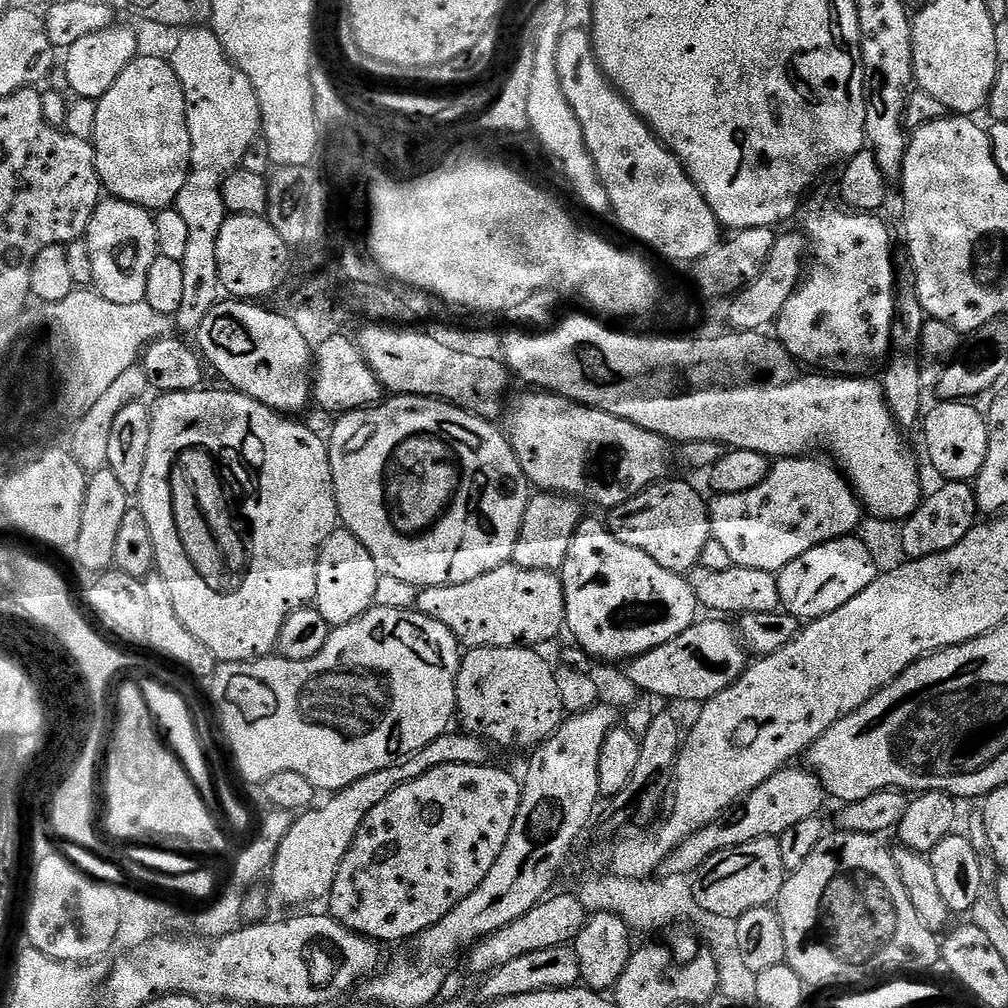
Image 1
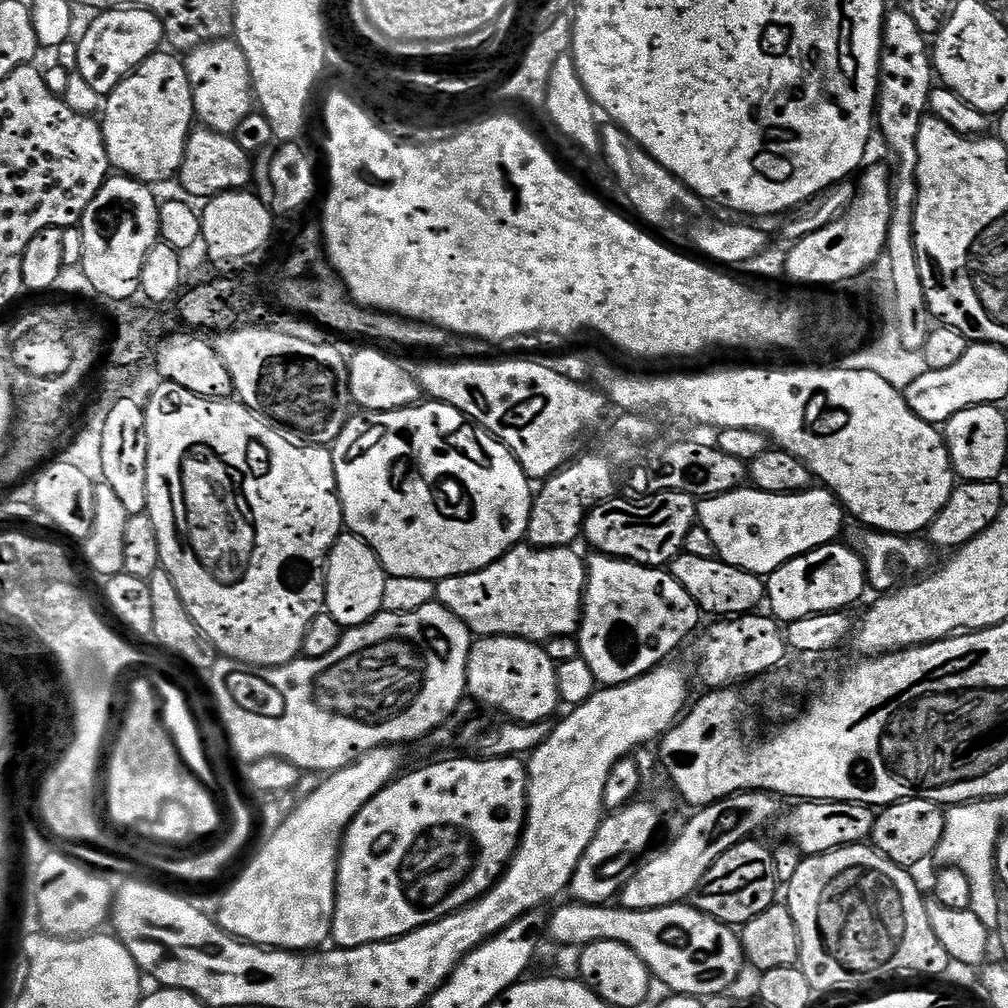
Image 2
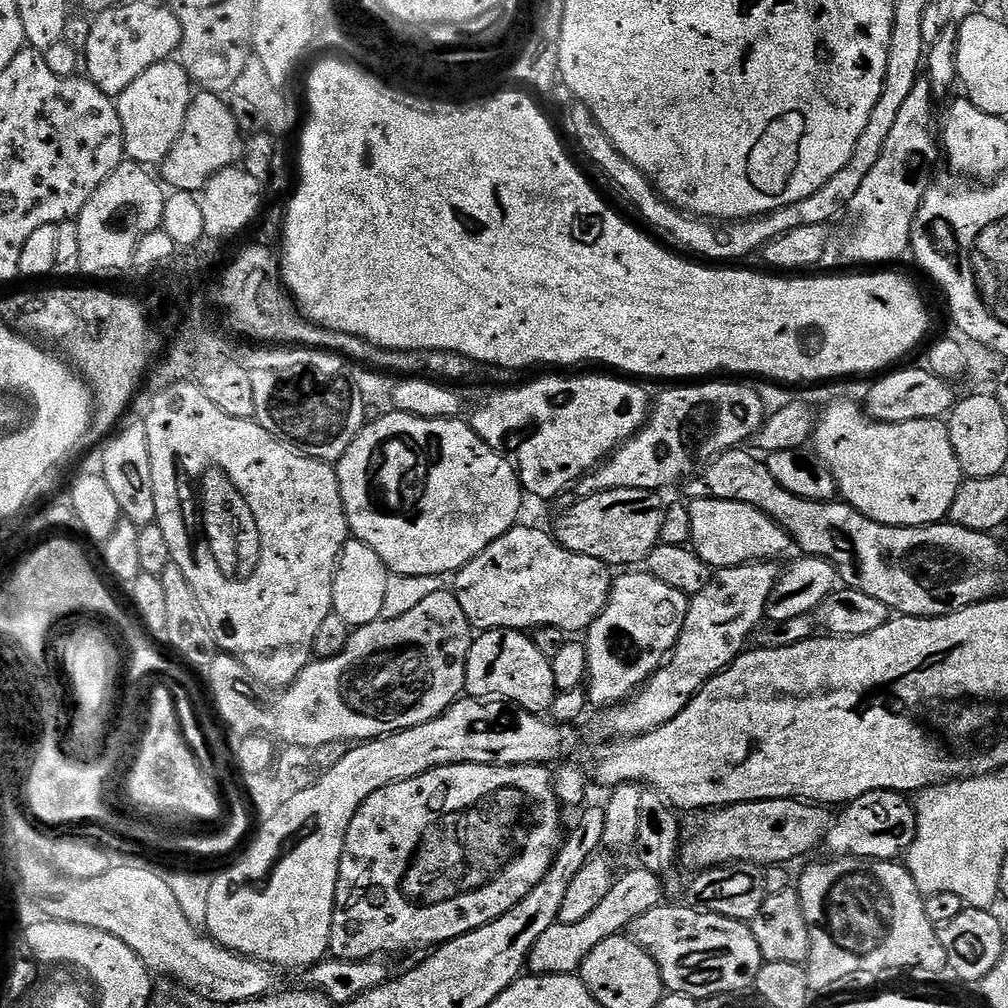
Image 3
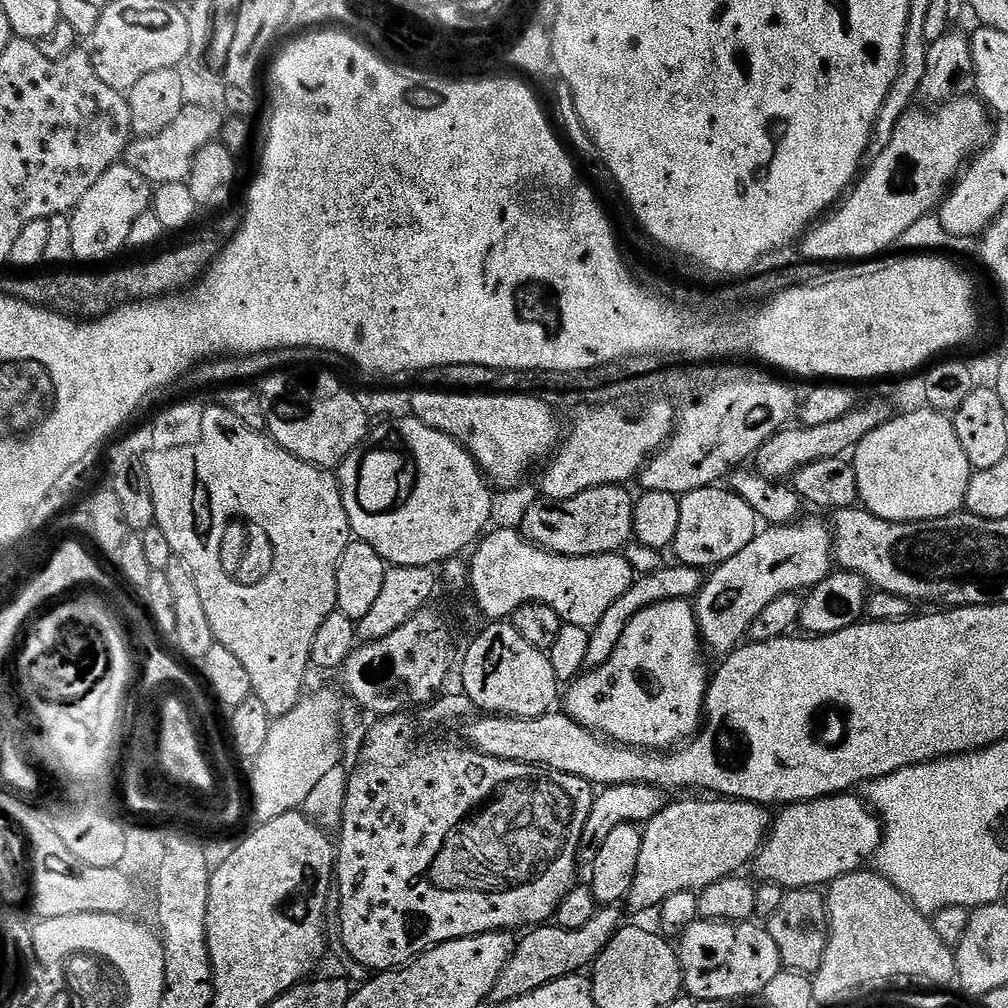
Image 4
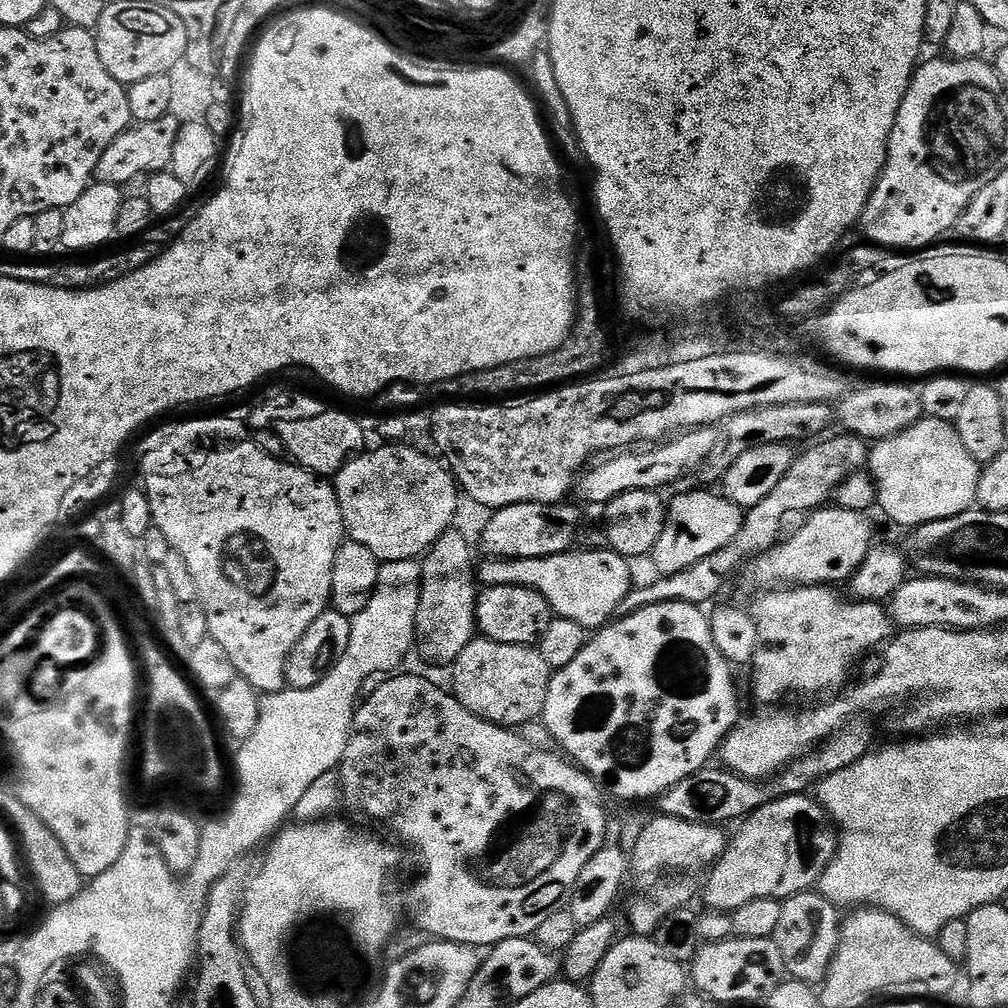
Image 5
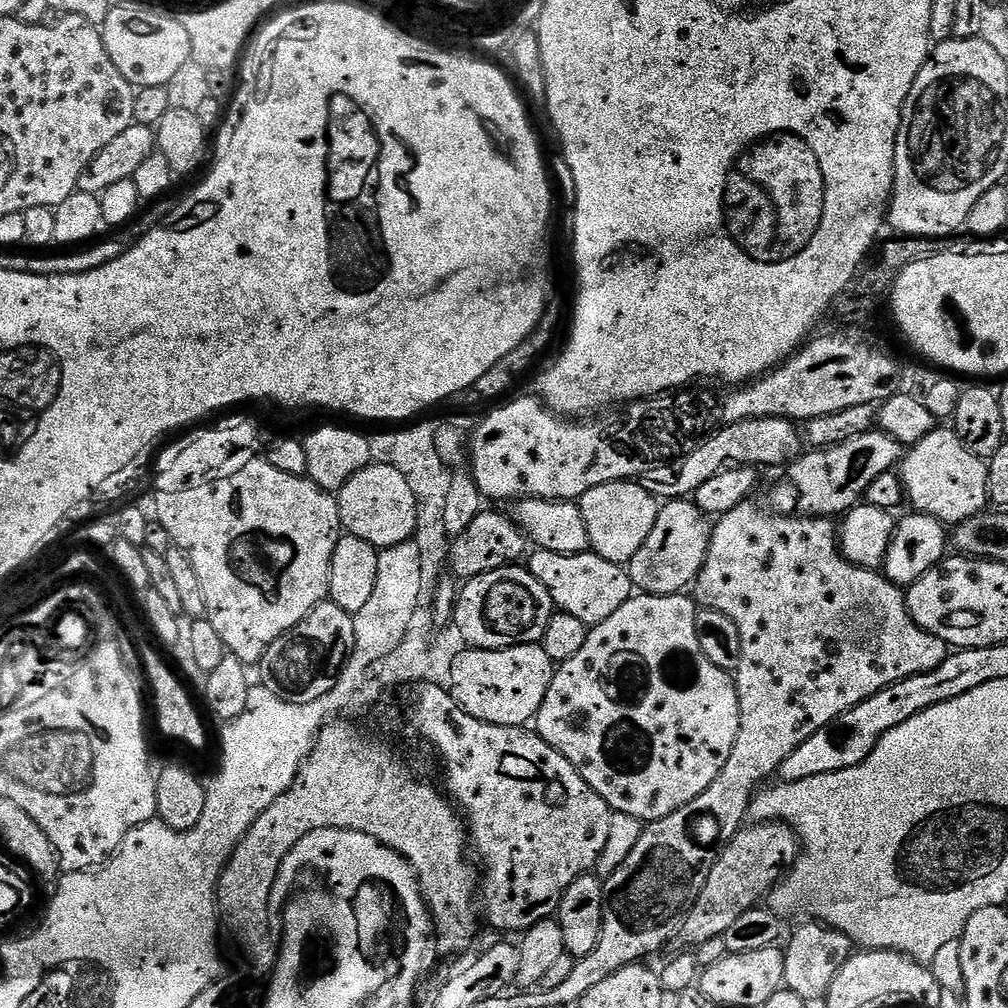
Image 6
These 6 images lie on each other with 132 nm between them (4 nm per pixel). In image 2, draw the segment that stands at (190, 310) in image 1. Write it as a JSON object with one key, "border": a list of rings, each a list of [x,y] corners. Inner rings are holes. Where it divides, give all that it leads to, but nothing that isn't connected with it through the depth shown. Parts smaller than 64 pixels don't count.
{"border":[[[225,38],[203,44],[187,53],[184,68],[188,71],[192,87],[192,110],[201,125],[214,128],[225,134],[235,133],[244,118],[254,112],[252,75],[235,39]]]}

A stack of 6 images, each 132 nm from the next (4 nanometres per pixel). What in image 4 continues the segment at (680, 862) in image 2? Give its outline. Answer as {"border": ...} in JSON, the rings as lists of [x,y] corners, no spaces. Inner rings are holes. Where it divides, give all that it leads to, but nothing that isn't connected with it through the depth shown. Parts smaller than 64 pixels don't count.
{"border":[[[616,906],[601,907],[595,918],[586,922],[586,926],[582,926],[578,930],[566,930],[555,926],[536,926],[525,931],[519,937],[512,957],[506,962],[502,974],[498,974],[498,982],[490,997],[491,1003],[503,1006],[506,1002],[530,994],[558,978],[575,976],[581,970],[587,969],[599,956],[601,950],[611,942],[612,935],[622,927],[620,910]]]}

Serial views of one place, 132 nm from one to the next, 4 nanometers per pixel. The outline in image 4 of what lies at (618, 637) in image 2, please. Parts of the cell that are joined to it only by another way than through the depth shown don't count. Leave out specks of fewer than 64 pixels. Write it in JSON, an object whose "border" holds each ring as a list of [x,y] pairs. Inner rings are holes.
{"border":[[[671,600],[670,602],[662,602],[650,606],[646,610],[642,610],[632,619],[630,626],[626,626],[626,630],[622,634],[622,642],[618,642],[618,646],[614,650],[614,654],[610,654],[610,662],[606,662],[600,668],[593,668],[585,671],[576,677],[567,685],[568,693],[563,693],[562,704],[564,700],[563,711],[574,722],[581,724],[586,730],[595,732],[601,737],[607,738],[609,741],[618,744],[627,744],[629,748],[638,748],[641,750],[672,750],[677,746],[683,745],[685,742],[693,739],[699,733],[704,719],[704,699],[708,697],[708,685],[710,683],[710,668],[704,665],[705,649],[702,647],[700,639],[700,628],[696,624],[695,607],[687,600]]]}

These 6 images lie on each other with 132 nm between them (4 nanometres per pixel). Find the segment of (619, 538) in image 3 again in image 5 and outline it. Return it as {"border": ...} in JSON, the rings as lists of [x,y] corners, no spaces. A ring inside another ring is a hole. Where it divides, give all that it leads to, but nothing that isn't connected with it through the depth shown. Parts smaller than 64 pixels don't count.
{"border":[[[522,502],[514,506],[497,508],[481,536],[480,544],[487,555],[501,560],[518,558],[546,558],[569,551],[581,535],[580,512],[572,502],[535,504]]]}

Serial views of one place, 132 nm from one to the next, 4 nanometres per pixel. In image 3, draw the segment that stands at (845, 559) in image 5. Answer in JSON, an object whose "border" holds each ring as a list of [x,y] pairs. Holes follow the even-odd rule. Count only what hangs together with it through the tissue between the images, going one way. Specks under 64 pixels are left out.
{"border":[[[752,561],[713,571],[712,581],[689,599],[686,622],[668,659],[623,704],[613,704],[603,713],[604,728],[609,737],[641,736],[670,722],[682,714],[684,707],[700,693],[706,682],[710,682],[710,678],[734,663],[745,651],[747,644],[744,643],[765,619],[766,602],[780,572],[777,566],[775,561]]]}

